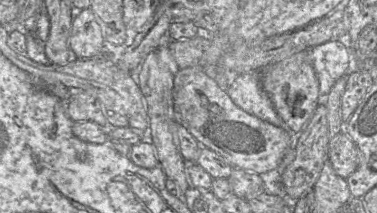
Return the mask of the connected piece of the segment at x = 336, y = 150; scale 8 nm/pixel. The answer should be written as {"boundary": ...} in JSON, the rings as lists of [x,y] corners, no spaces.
{"boundary":[[[344,132],[329,141],[328,161],[335,173],[345,180],[359,165],[359,152],[355,143]]]}

